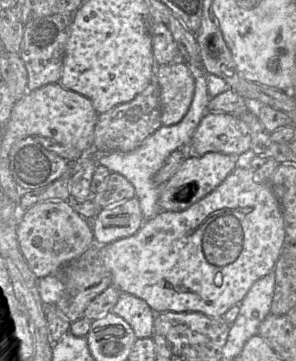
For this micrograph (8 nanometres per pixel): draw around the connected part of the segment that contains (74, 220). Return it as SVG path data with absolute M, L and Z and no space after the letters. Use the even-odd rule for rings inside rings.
M45 200L32 205L22 212L20 211L16 232L20 251L29 268L38 279L60 274L66 265L95 243L91 221L87 221L79 215L65 200Z

